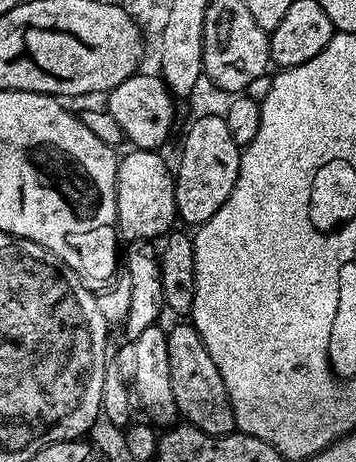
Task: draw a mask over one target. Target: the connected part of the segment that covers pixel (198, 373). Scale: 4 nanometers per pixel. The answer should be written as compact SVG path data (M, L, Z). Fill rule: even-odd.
M178 322L174 329L171 327L167 331L166 341L168 342L168 367L172 373L170 379L172 398L176 398L179 417L209 436L230 435L236 428L232 402L228 398L224 378L220 370L216 370L216 362L212 362L212 354L208 354L193 323Z

